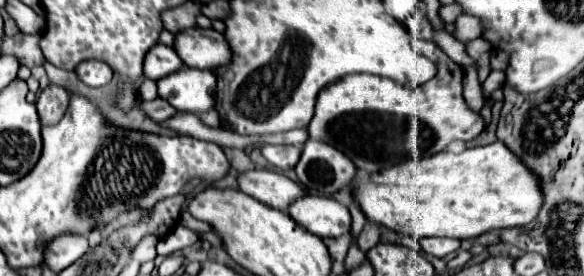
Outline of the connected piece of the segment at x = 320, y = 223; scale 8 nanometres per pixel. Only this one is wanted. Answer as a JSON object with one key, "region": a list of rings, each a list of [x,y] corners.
{"region":[[[304,195],[300,201],[292,201],[288,215],[318,237],[340,237],[350,231],[352,219],[346,205],[330,197]]]}

